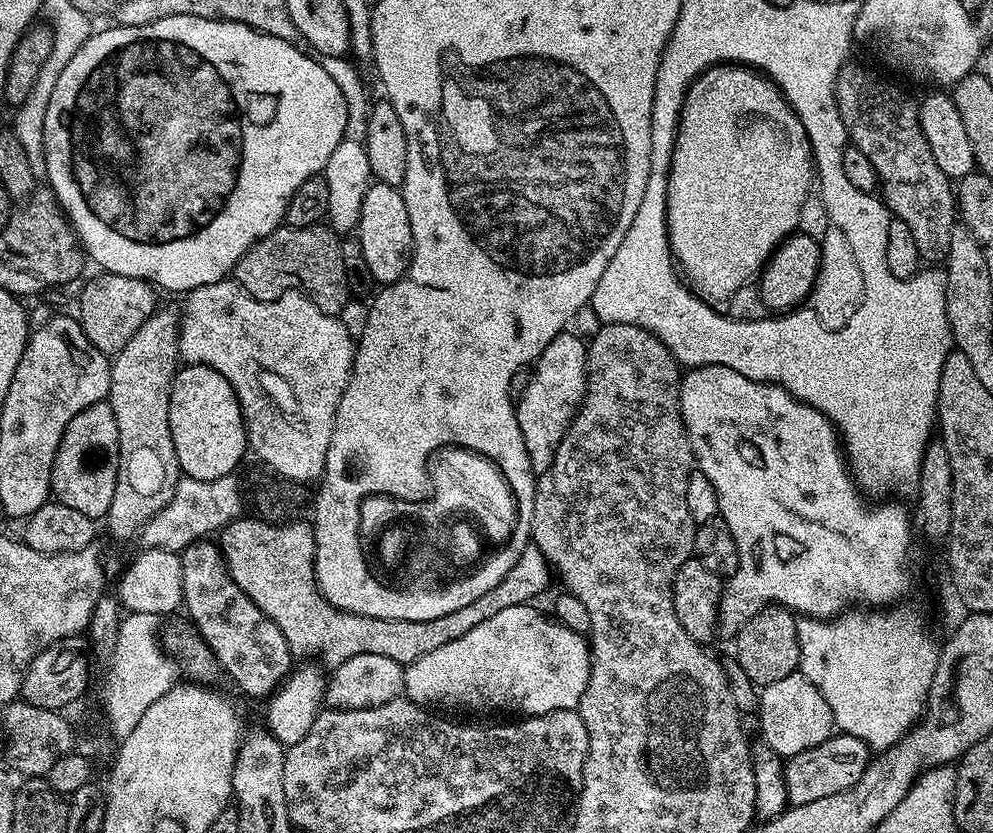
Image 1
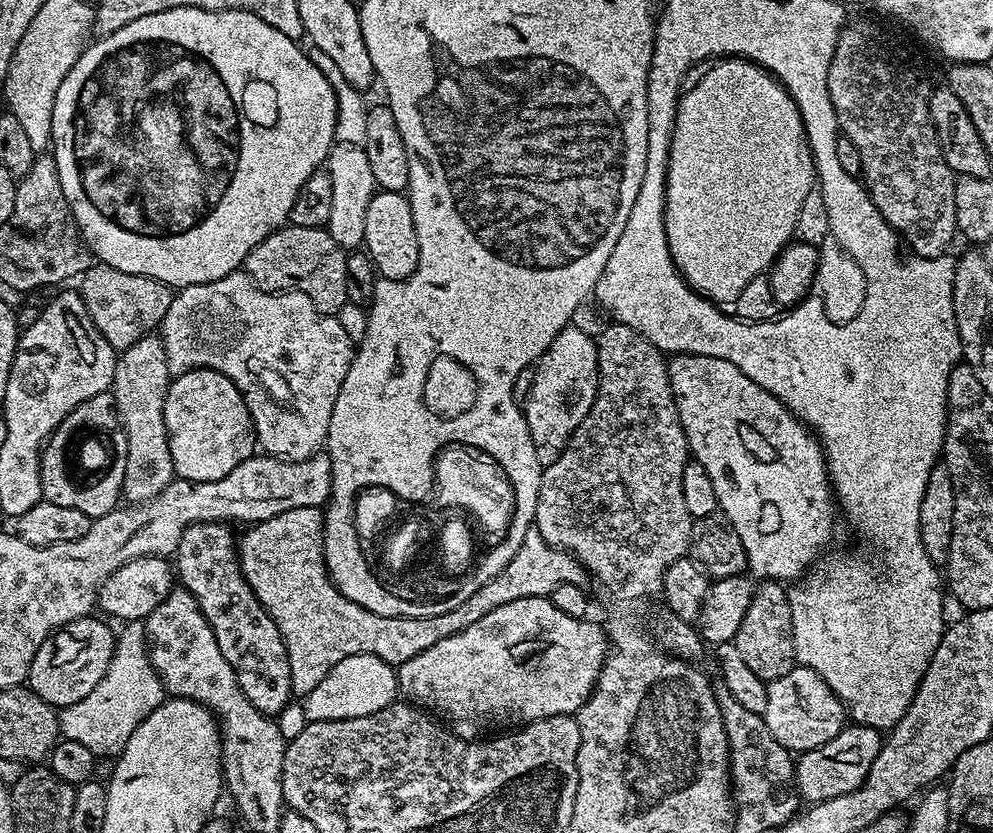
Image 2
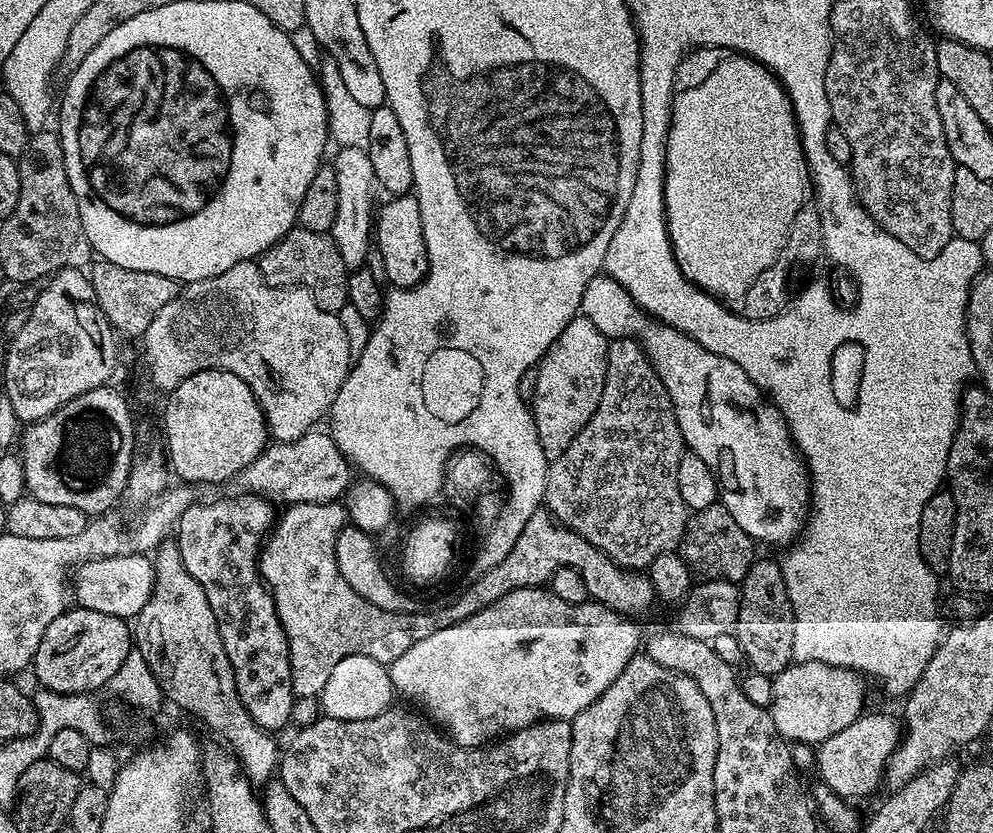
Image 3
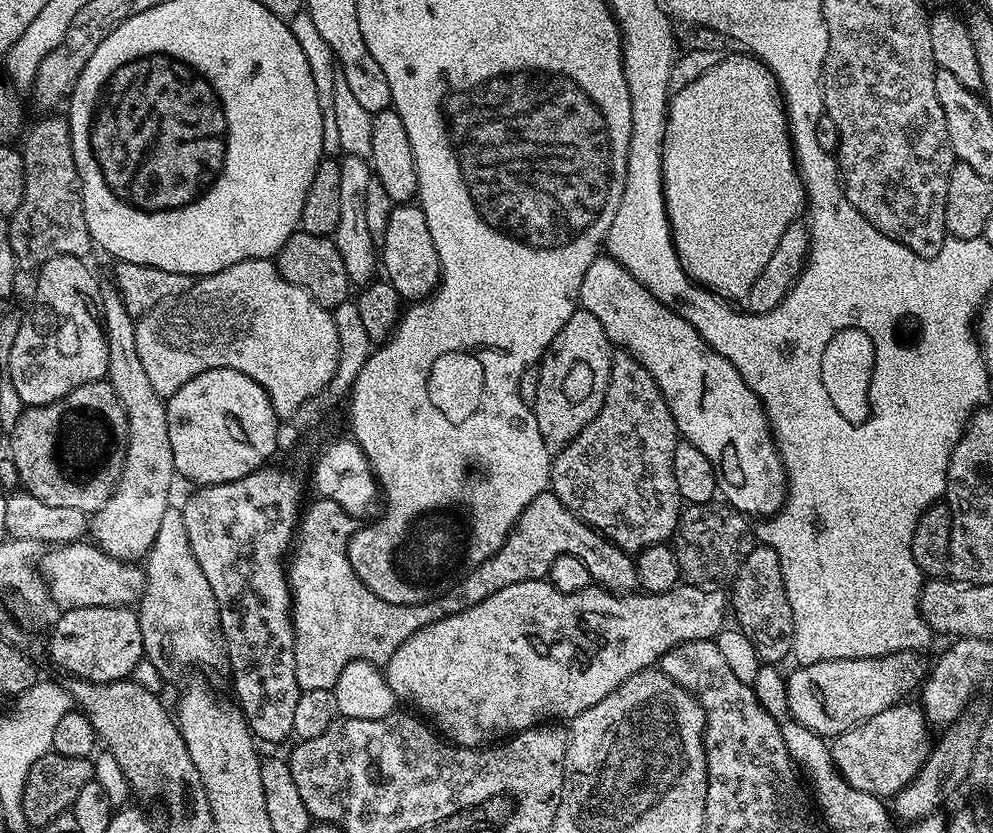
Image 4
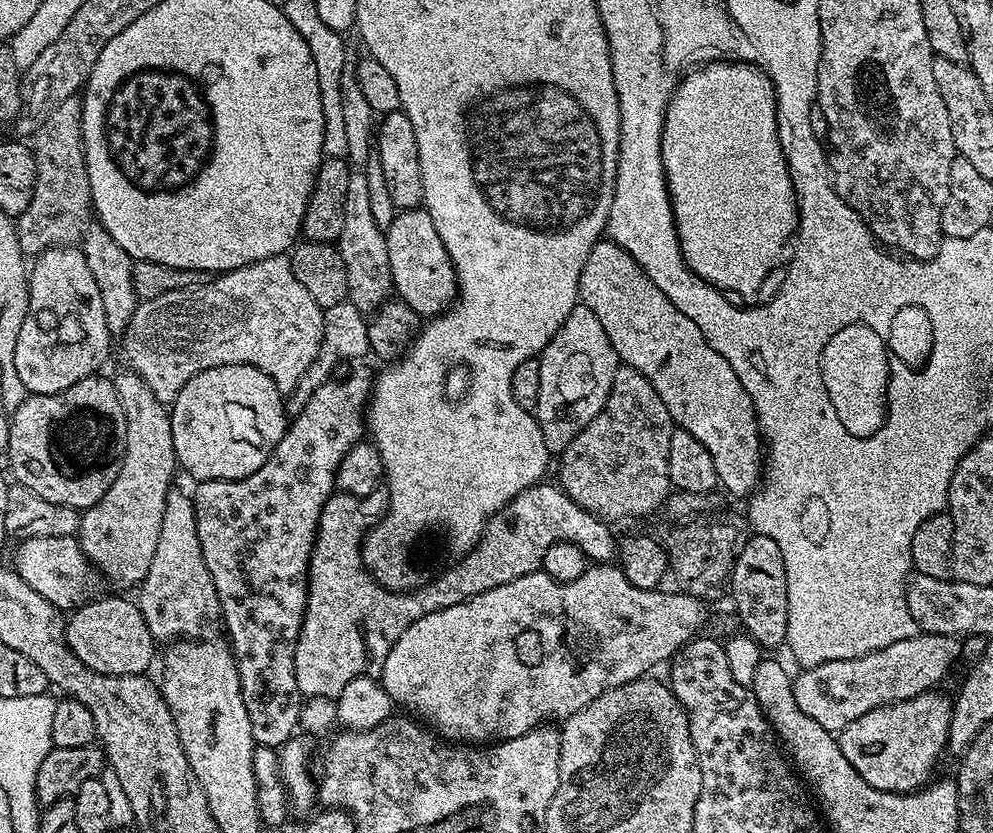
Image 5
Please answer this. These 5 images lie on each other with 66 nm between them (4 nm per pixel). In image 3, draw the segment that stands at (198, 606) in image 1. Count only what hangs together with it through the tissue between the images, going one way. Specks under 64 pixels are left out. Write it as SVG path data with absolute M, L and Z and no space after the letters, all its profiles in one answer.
M235 495L225 500L212 500L209 504L194 502L190 505L180 515L180 522L174 529L174 542L180 547L186 570L190 570L190 576L200 583L202 590L206 590L206 602L210 602L210 610L214 610L214 618L218 618L218 630L224 639L226 658L230 658L230 666L234 670L234 682L238 686L242 706L246 706L250 718L254 718L258 726L276 734L279 728L287 726L292 707L298 704L290 678L288 639L276 613L274 598L261 577L259 565L260 549L274 527L278 512L273 501L262 496Z

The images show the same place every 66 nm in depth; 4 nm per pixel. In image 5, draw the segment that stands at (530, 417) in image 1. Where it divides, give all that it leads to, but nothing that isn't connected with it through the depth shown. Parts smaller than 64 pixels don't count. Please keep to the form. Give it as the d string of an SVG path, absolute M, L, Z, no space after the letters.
M582 302L570 310L566 322L562 322L538 359L542 382L538 386L534 415L540 421L542 438L549 453L563 454L566 446L570 446L570 442L574 442L582 429L603 410L614 386L614 374L622 361L606 330L602 330L598 314Z

